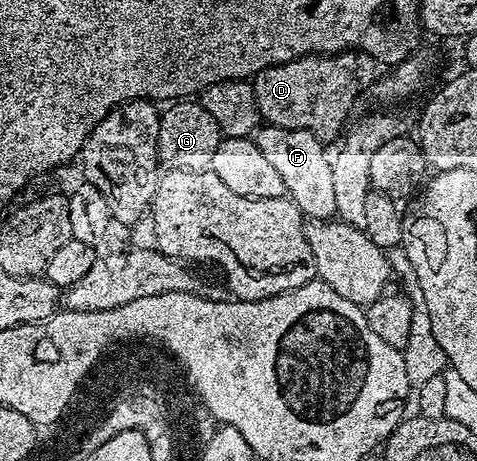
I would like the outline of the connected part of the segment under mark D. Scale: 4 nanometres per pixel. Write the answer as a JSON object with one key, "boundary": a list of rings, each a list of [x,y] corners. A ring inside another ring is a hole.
{"boundary":[[[348,52],[309,56],[258,72],[250,82],[257,115],[269,126],[305,130],[321,140],[339,139],[352,110],[352,58]]]}

